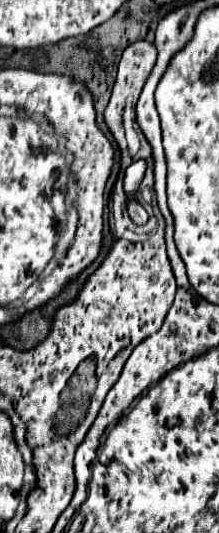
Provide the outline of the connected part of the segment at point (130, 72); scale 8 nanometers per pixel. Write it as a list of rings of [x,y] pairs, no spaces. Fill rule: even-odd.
[[[135,41],[131,43],[119,61],[117,81],[113,85],[113,97],[127,95],[125,105],[135,103],[153,65],[157,59],[157,49],[149,41]]]

